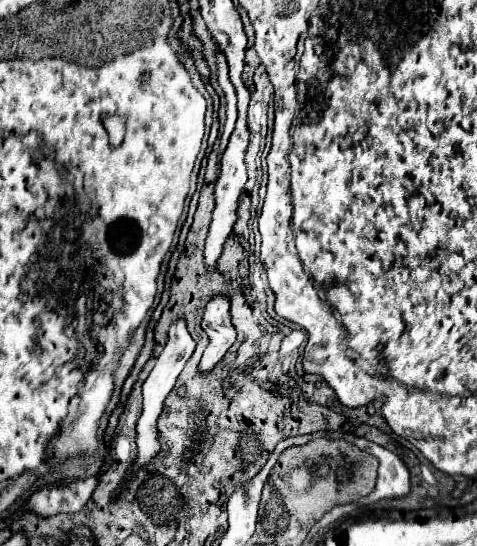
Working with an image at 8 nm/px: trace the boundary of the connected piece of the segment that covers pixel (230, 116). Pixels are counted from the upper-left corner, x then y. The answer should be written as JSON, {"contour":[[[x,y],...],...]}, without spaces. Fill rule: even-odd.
{"contour":[[[217,51],[217,67],[219,67],[219,85],[221,89],[225,91],[225,97],[227,97],[227,121],[225,121],[225,127],[223,127],[223,135],[219,139],[221,143],[221,151],[225,149],[227,141],[229,141],[229,135],[233,131],[233,125],[235,125],[235,117],[237,117],[237,101],[235,101],[235,93],[233,93],[233,85],[229,85],[227,81],[227,73],[225,73],[225,59],[221,57],[221,53]]]}

